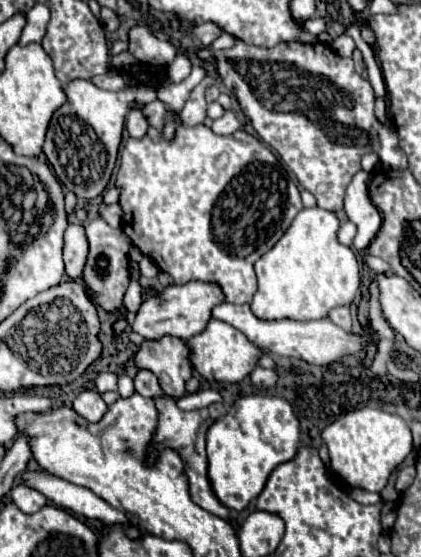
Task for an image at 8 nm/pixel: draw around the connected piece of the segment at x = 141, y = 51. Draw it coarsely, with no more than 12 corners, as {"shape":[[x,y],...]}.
{"shape":[[149,26],[129,32],[129,52],[143,64],[169,66],[177,46]]}

